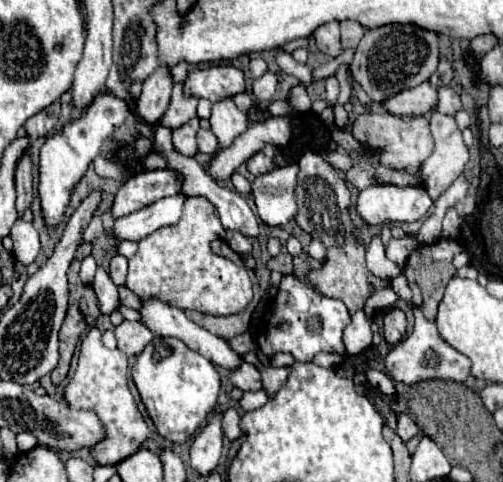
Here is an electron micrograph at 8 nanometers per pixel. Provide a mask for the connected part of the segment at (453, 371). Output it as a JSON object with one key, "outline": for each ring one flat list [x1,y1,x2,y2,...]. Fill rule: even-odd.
{"outline":[[404,266,400,268,400,274,396,278,392,278,392,290,406,302,412,306,414,312,414,330,410,336,406,336,402,342,398,342,390,354,386,356,386,372,394,378,400,380,404,384,416,384,422,380,430,380,430,378,442,378,442,380,454,380,454,382,464,382,470,376,470,358,460,354,458,350,454,350,450,344,446,344,438,330,436,324,426,320,426,316,422,316,422,310,412,302,412,290,408,286,406,274,404,274]]}

